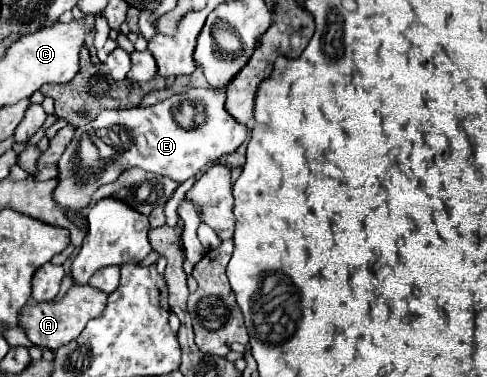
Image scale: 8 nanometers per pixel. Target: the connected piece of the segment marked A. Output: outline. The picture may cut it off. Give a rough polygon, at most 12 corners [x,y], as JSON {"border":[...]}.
{"border":[[74,285],[54,303],[26,305],[20,325],[58,349],[100,317],[108,293]]}

